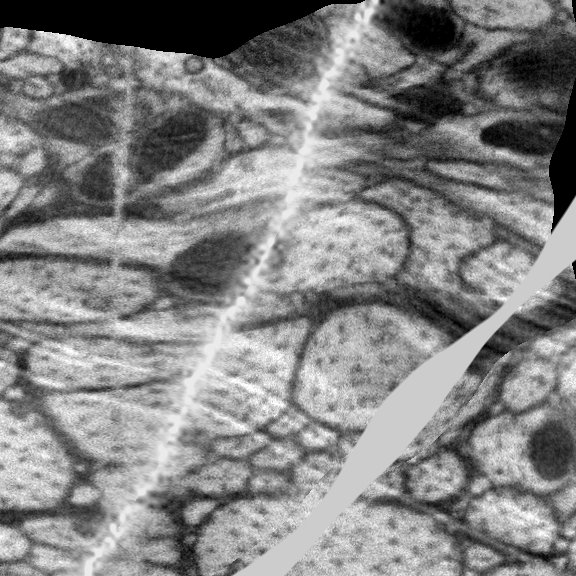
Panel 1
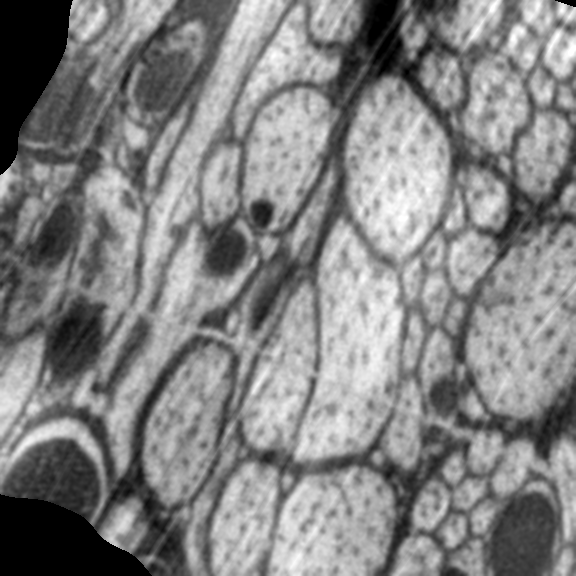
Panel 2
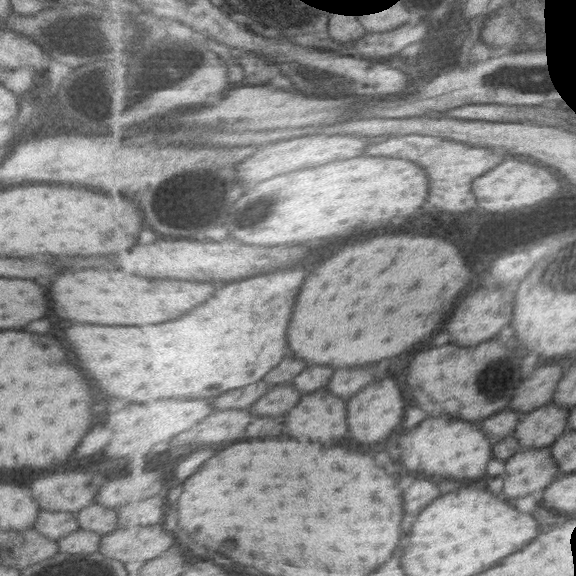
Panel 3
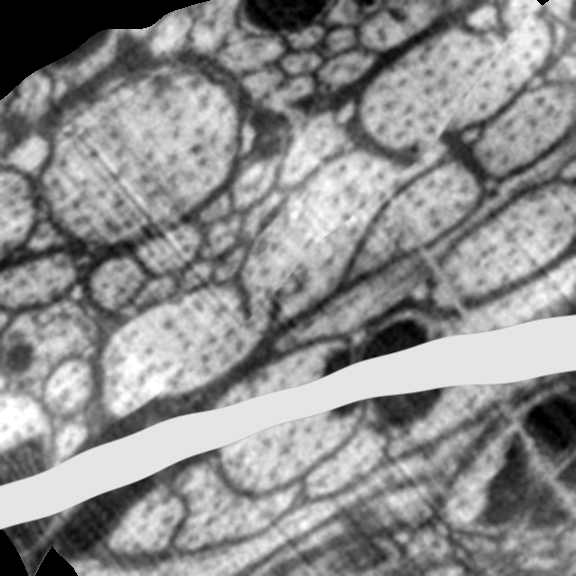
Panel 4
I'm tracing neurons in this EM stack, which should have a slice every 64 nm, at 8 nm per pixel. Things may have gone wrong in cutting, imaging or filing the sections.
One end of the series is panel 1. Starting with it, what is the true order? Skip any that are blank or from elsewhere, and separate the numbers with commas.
1, 3, 4, 2

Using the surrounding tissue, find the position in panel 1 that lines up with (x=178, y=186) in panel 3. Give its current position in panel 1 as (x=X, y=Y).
(x=201, y=258)

